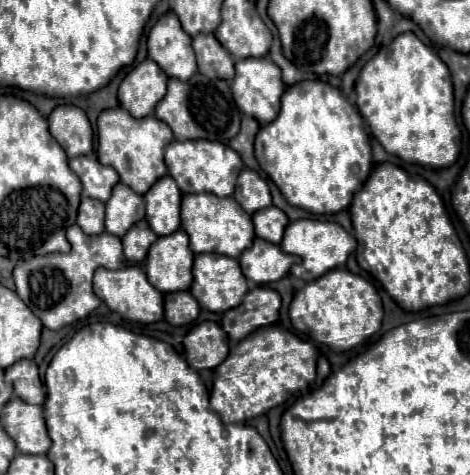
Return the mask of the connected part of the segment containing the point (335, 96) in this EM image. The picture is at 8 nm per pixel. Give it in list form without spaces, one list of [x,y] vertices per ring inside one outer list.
[[[303,80],[283,92],[279,116],[255,136],[255,158],[285,200],[311,214],[345,210],[373,168],[363,118],[337,88],[321,80]]]

